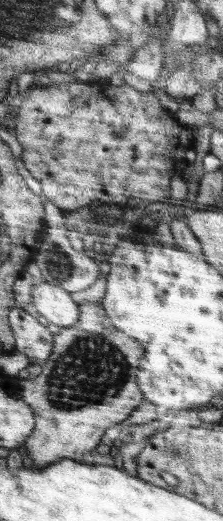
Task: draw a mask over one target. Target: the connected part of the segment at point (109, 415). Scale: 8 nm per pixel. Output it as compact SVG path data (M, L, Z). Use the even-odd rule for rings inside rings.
M84 303L78 308L79 320L73 326L58 328L54 353L42 365L41 374L19 383L23 385L23 400L33 409L34 432L26 439L25 448L36 468L45 468L63 459L83 462L83 454L101 442L103 432L113 424L121 427L143 398L137 382L139 361L146 352L142 343L119 330L99 303Z

